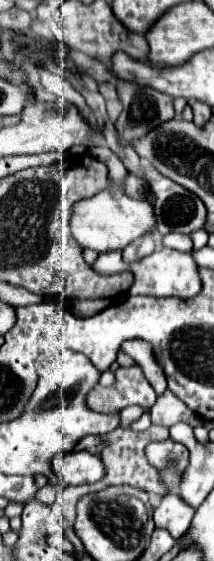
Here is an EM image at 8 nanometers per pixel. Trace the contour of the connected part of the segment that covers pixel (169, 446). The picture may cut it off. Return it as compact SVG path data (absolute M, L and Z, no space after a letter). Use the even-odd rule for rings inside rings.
M167 438L163 442L151 442L145 448L145 456L149 464L159 470L165 488L177 490L183 480L183 472L189 464L189 450L183 444L177 444Z

